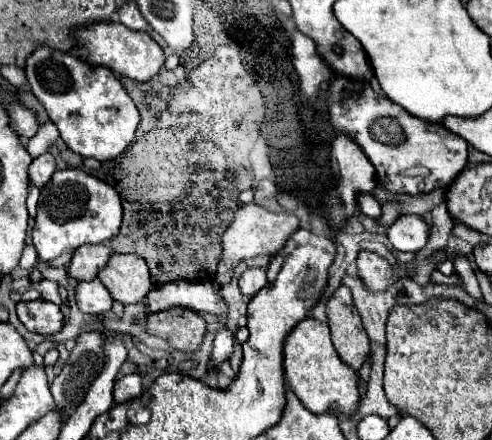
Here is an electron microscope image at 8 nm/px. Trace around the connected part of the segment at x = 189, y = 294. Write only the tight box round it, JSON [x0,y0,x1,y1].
[146,282,228,318]

